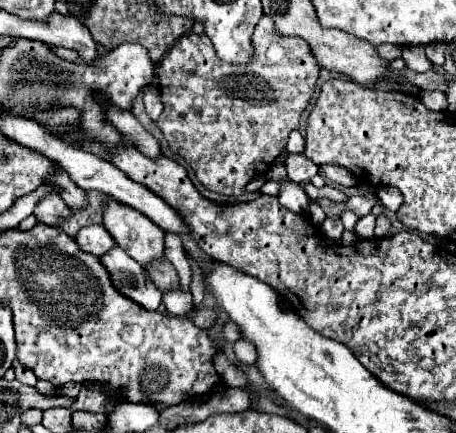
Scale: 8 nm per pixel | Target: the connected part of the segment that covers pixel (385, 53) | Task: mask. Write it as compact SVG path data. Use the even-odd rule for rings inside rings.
M381 45L381 47L377 47L375 51L377 51L377 55L379 55L381 59L385 59L385 61L391 61L391 59L401 57L401 49L395 47L395 45Z

